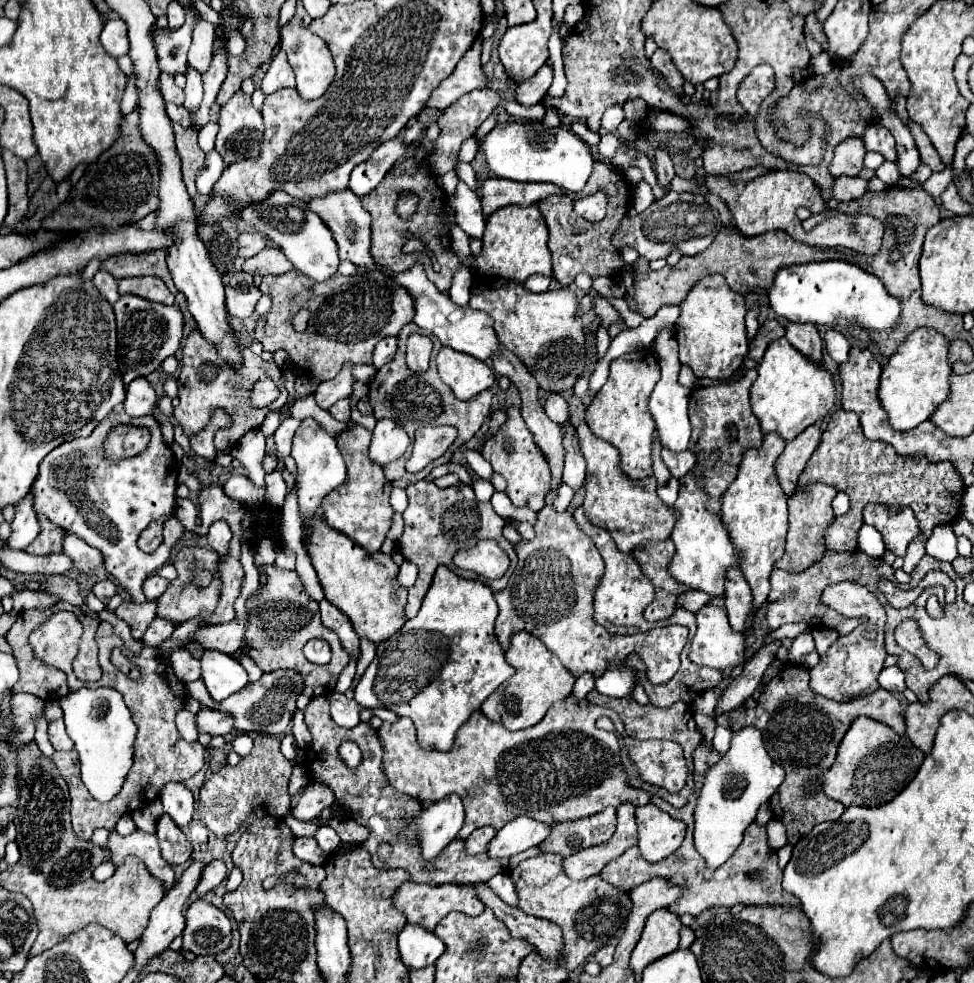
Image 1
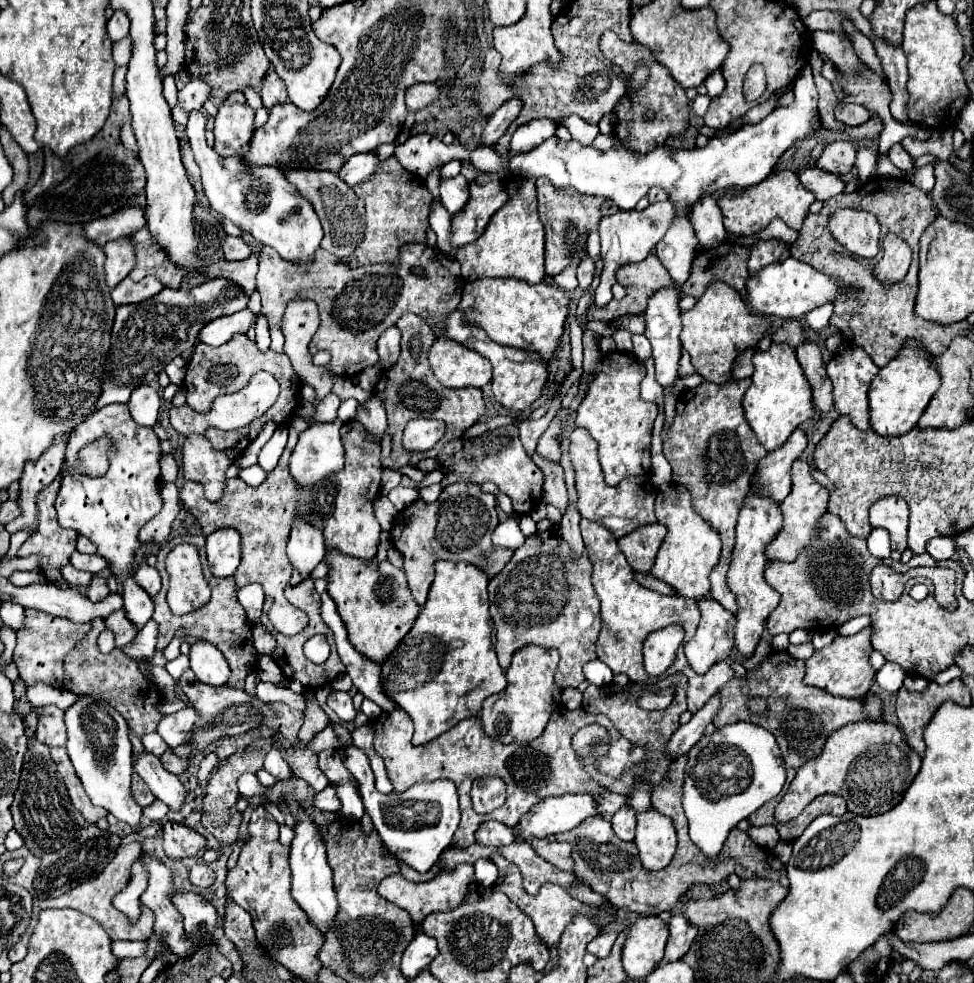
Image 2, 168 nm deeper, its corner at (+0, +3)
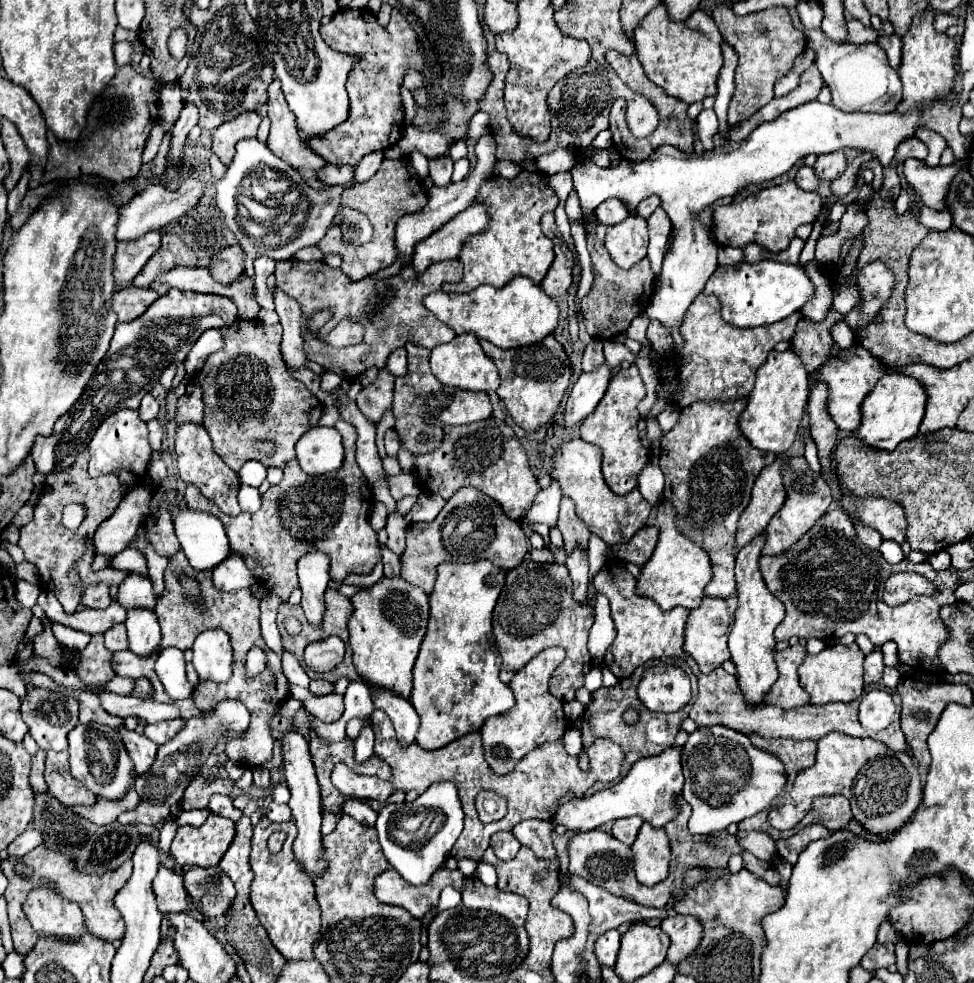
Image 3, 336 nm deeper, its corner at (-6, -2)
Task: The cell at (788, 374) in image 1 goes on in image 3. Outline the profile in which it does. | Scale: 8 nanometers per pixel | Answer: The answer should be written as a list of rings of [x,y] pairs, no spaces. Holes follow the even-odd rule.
[[[772,350],[768,354],[766,364],[758,368],[754,390],[748,396],[748,406],[738,418],[738,428],[744,434],[744,438],[754,448],[764,452],[772,452],[772,454],[788,452],[798,434],[800,420],[808,402],[808,386],[810,380],[802,360],[790,350],[786,352]]]

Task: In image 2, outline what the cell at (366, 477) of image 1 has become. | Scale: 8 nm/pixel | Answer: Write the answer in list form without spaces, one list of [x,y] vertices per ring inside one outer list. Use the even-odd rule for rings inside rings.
[[[358,421],[344,423],[340,429],[342,445],[346,451],[346,465],[340,473],[328,475],[310,489],[296,489],[288,473],[290,451],[286,449],[274,471],[258,487],[246,485],[240,477],[228,479],[220,501],[208,501],[202,483],[186,481],[180,491],[182,505],[200,521],[202,531],[208,535],[222,527],[234,527],[242,537],[242,561],[234,573],[236,591],[248,583],[260,583],[266,595],[274,597],[270,621],[276,631],[296,635],[308,623],[307,615],[288,605],[284,587],[289,584],[293,567],[287,557],[286,546],[292,527],[292,515],[300,513],[314,523],[326,539],[326,547],[336,547],[346,555],[370,561],[380,543],[380,523],[374,517],[374,499],[380,495],[380,445],[366,439],[364,425]]]

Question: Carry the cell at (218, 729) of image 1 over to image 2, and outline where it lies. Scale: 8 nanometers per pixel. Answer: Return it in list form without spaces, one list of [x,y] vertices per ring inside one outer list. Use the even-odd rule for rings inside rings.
[[[188,705],[180,709],[178,713],[166,715],[162,723],[158,723],[156,731],[170,747],[176,747],[176,745],[188,743],[194,737],[196,721],[198,721],[198,711]]]

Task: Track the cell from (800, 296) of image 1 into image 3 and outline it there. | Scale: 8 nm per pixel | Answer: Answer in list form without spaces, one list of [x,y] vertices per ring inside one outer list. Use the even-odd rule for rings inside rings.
[[[760,260],[760,262],[742,262],[736,266],[718,268],[709,278],[703,293],[714,294],[720,300],[722,320],[736,328],[756,328],[774,324],[792,312],[798,312],[806,300],[814,296],[814,286],[804,274],[802,266]]]

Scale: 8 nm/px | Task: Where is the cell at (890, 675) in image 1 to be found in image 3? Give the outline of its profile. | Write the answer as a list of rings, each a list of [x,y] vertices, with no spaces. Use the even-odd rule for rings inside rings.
[[[884,668],[884,676],[882,676],[882,682],[890,688],[890,690],[894,690],[896,688],[896,684],[900,682],[900,672],[896,670],[896,668]]]

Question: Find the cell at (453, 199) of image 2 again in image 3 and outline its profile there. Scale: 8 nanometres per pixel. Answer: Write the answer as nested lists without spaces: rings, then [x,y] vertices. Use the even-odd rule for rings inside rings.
[[[448,154],[438,156],[438,158],[430,158],[428,166],[430,166],[430,178],[436,186],[448,186],[450,184],[452,158]]]

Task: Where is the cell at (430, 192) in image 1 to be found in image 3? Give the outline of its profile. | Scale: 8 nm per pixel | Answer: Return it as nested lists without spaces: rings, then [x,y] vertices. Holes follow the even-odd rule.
[[[402,156],[398,160],[390,160],[386,158],[380,166],[380,172],[376,172],[368,182],[364,184],[356,184],[352,188],[348,188],[342,196],[342,208],[356,208],[362,214],[368,216],[370,224],[374,226],[374,234],[370,238],[368,244],[364,246],[350,246],[344,244],[344,240],[340,238],[340,224],[338,224],[338,214],[334,216],[332,226],[328,228],[326,236],[316,244],[322,254],[340,254],[342,256],[342,272],[350,278],[350,280],[360,280],[366,276],[376,274],[382,268],[388,268],[394,260],[396,260],[396,248],[394,248],[394,226],[398,222],[398,218],[402,218],[404,214],[412,214],[418,212],[420,208],[424,208],[424,204],[428,202],[426,198],[426,190],[414,170],[414,166],[410,164],[408,156]]]

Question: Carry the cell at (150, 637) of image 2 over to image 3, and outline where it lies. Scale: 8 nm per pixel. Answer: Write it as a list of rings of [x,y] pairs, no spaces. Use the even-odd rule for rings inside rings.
[[[124,650],[124,652],[114,652],[112,656],[112,670],[118,674],[118,676],[124,676],[124,678],[142,678],[142,676],[148,676],[148,680],[152,682],[154,687],[154,698],[161,703],[172,704],[173,701],[165,693],[163,685],[159,681],[156,672],[154,672],[154,662],[156,662],[156,652],[144,660],[140,660],[138,656],[134,656],[130,650]]]

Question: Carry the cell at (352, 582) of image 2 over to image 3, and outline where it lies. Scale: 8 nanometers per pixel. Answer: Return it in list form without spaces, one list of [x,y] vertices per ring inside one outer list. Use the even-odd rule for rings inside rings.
[[[382,578],[372,588],[364,588],[356,596],[352,596],[352,606],[354,606],[354,614],[350,616],[348,628],[350,628],[350,646],[354,652],[352,660],[356,672],[360,674],[362,682],[366,682],[368,686],[372,684],[374,688],[390,690],[408,700],[412,692],[414,660],[418,656],[422,638],[426,634],[426,624],[428,624],[428,596],[420,588],[408,584],[406,580]]]

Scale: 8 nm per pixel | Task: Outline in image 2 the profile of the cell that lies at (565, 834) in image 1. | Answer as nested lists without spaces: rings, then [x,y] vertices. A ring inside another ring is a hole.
[[[687,754],[676,757],[670,767],[672,777],[666,783],[652,789],[652,805],[660,813],[668,815],[674,821],[676,833],[680,837],[678,849],[668,867],[664,867],[656,873],[646,871],[642,867],[642,863],[638,863],[634,843],[622,841],[614,833],[612,823],[606,821],[602,815],[588,817],[576,829],[556,835],[556,841],[576,843],[576,871],[580,875],[584,875],[582,879],[586,879],[590,883],[590,887],[596,893],[604,895],[616,909],[636,911],[640,915],[660,915],[664,911],[670,911],[686,895],[686,891],[692,885],[698,885],[698,883],[700,885],[716,885],[716,883],[726,881],[732,873],[736,873],[740,879],[770,879],[770,881],[776,881],[776,883],[788,887],[784,863],[772,851],[758,847],[746,831],[740,831],[740,829],[730,831],[730,839],[724,847],[724,853],[720,855],[720,859],[716,863],[710,863],[710,859],[706,859],[698,851],[698,847],[690,841],[688,827],[686,827],[686,815],[684,815],[684,807],[682,807],[682,783],[686,776],[687,759]],[[602,861],[604,861],[604,877],[596,877],[598,863],[602,865]]]

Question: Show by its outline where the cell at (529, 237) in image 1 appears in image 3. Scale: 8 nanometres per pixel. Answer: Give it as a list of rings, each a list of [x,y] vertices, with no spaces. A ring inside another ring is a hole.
[[[522,170],[514,180],[492,176],[484,180],[474,202],[480,202],[488,208],[490,222],[486,230],[478,232],[476,236],[468,236],[462,244],[460,260],[464,264],[464,278],[454,284],[446,282],[442,290],[466,294],[482,284],[504,286],[518,274],[538,284],[554,260],[552,242],[542,234],[540,228],[542,214],[554,212],[558,206],[558,196],[546,184],[546,178],[540,172],[528,170]]]

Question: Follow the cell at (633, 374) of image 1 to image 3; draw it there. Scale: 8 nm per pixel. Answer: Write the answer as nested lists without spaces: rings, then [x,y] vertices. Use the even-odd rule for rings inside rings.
[[[630,366],[626,370],[620,370],[616,376],[612,376],[610,386],[600,404],[596,406],[596,410],[580,426],[580,438],[602,448],[602,474],[608,488],[618,496],[624,496],[636,488],[636,476],[650,456],[646,420],[640,416],[636,408],[644,396],[646,388],[638,368]]]

